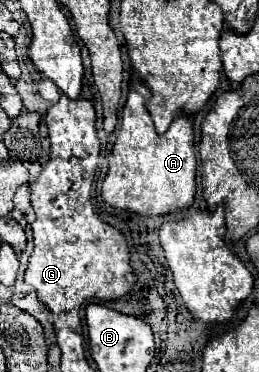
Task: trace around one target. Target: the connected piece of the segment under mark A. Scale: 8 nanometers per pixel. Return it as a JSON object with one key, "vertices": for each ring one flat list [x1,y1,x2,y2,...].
{"vertices":[[135,80,123,106,121,128,109,156,109,172,103,180,101,198,113,208,139,216,165,216,189,208,195,198,197,160,193,152,193,130,191,120,181,114,171,128,159,136,145,108,147,100,149,88,141,80]]}

